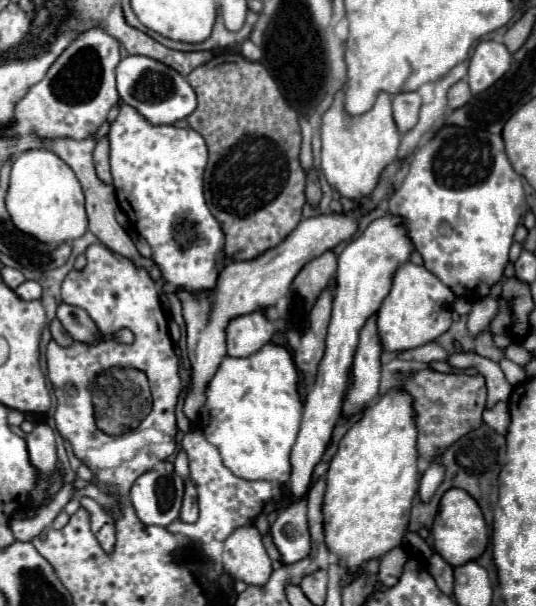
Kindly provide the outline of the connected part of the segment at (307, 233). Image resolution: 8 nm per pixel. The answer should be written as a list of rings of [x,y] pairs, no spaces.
[[[359,212],[321,214],[315,218],[301,220],[299,226],[277,248],[271,248],[253,260],[227,264],[217,278],[215,290],[207,290],[207,292],[189,292],[183,288],[177,290],[177,298],[181,300],[183,318],[187,324],[187,352],[191,360],[191,388],[185,394],[183,412],[191,422],[197,422],[199,410],[205,404],[205,388],[213,378],[215,370],[219,368],[221,360],[225,358],[227,324],[237,316],[245,316],[259,308],[273,306],[281,296],[285,296],[289,292],[293,278],[307,262],[335,248],[339,242],[349,240],[355,234],[357,214]]]

